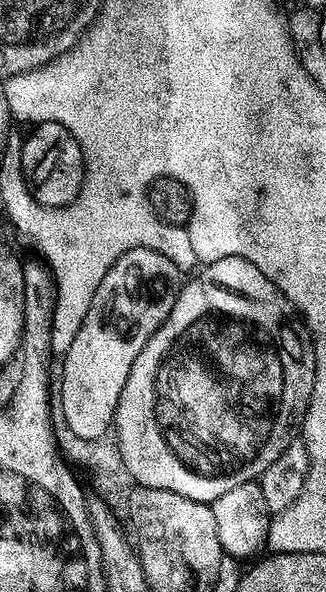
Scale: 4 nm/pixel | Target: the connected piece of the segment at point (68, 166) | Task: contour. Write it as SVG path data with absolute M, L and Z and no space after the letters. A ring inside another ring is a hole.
M42 121L24 141L20 149L20 165L24 168L24 177L32 188L32 197L37 206L61 210L80 194L84 182L84 152L62 123Z

